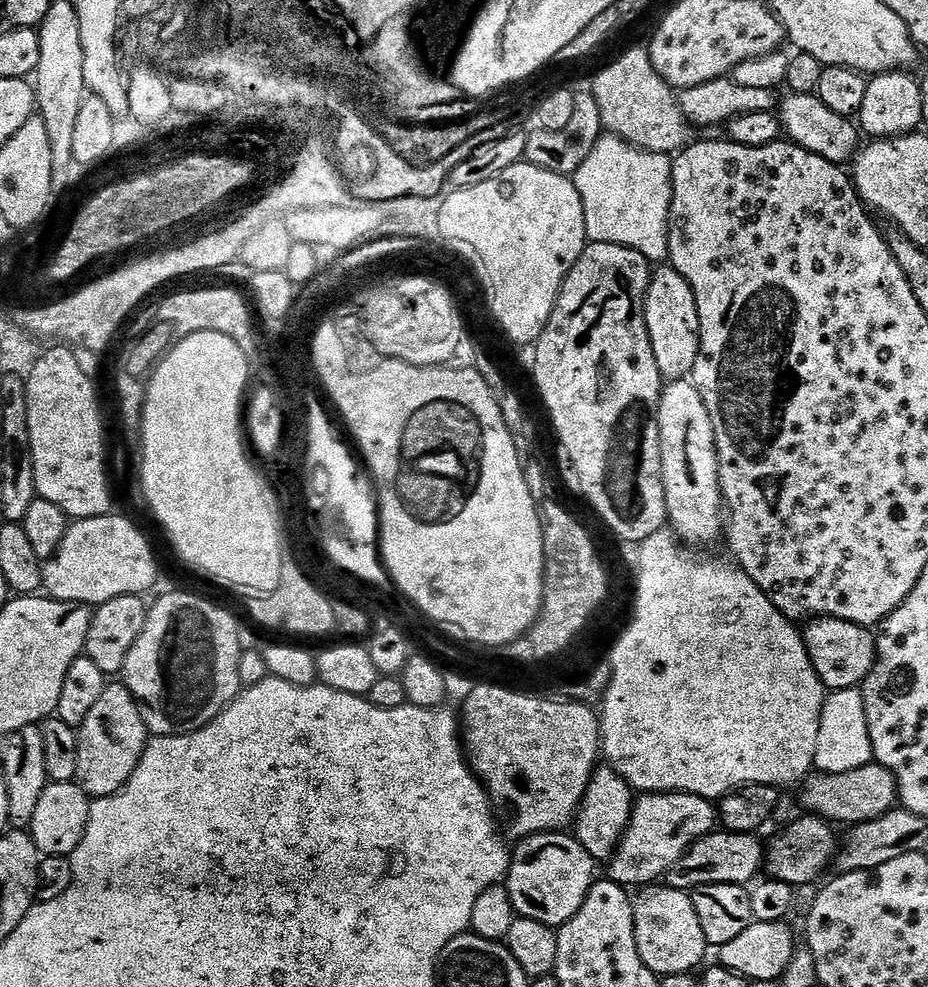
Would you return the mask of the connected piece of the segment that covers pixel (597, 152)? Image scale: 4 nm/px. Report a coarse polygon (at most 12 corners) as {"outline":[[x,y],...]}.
{"outline":[[609,134],[574,177],[591,243],[668,260],[672,160]]}

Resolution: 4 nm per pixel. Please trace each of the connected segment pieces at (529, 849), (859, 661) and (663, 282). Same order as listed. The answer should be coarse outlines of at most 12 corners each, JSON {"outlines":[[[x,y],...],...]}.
{"outlines":[[[575,835],[511,849],[517,917],[560,929],[597,879]],[[833,616],[804,645],[825,689],[863,685],[876,636]],[[660,266],[644,295],[665,381],[691,377],[700,353],[694,290]]]}

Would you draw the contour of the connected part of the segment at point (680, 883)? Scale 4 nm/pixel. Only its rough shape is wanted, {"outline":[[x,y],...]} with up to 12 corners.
{"outline":[[714,830],[674,862],[667,887],[751,885],[766,848]]}

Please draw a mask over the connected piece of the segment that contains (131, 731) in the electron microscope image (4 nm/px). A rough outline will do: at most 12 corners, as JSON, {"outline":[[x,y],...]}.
{"outline":[[123,682],[104,687],[78,729],[76,780],[114,795],[150,739]]}

